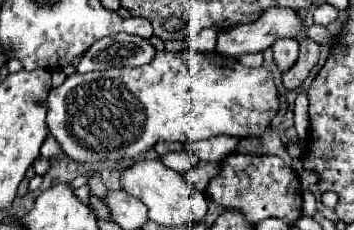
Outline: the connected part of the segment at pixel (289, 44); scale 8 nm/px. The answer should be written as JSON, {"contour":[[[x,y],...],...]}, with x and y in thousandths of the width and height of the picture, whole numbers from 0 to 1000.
{"contour":[[[788,165],[766,209],[771,209],[771,243],[794,313],[805,313],[811,296],[833,278],[839,235],[845,235],[845,183],[833,165]]]}

